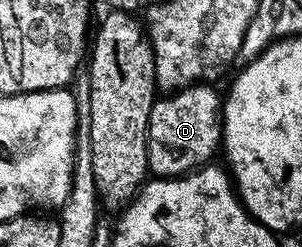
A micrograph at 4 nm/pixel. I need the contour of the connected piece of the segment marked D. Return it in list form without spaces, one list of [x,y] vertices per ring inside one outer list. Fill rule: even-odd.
[[[192,84],[156,97],[147,125],[147,169],[157,178],[179,178],[208,165],[221,146],[221,94],[211,84]]]

